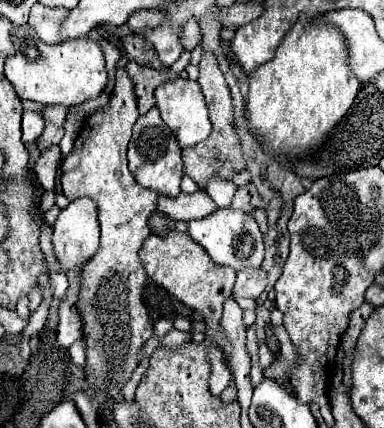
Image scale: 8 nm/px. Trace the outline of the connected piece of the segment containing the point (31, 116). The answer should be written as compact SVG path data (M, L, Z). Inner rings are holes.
M24 111L22 115L22 141L36 141L44 131L44 119L36 111Z

